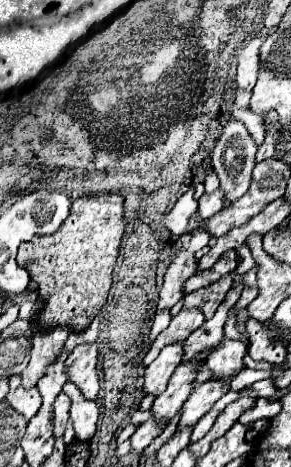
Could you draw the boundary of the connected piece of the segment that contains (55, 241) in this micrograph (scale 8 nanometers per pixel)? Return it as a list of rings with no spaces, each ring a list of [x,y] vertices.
[[[102,194],[76,198],[70,206],[70,216],[54,234],[34,236],[30,242],[22,242],[16,260],[38,282],[40,298],[44,300],[38,316],[42,326],[66,324],[72,332],[82,332],[104,306],[124,236],[124,212],[118,212],[116,204],[122,204],[118,200],[124,200],[124,196]]]

